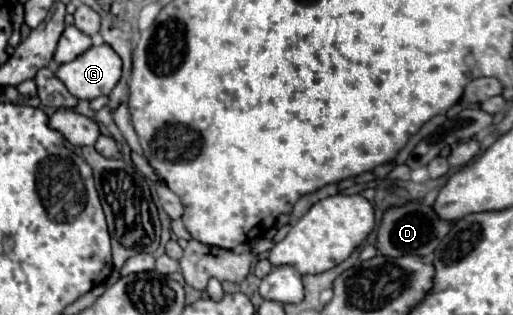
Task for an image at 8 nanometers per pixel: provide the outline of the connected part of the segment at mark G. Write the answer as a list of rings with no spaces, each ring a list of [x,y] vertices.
[[[92,46],[72,62],[60,64],[56,76],[80,100],[108,96],[122,74],[120,56],[108,46]]]

